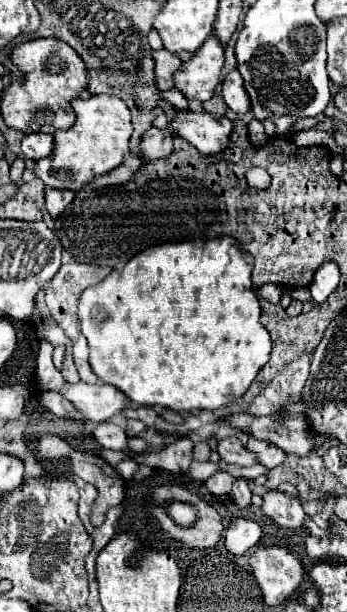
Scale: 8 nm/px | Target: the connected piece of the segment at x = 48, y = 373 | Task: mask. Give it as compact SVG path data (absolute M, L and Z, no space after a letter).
M43 340L39 346L39 354L37 354L37 380L39 380L41 390L59 392L61 386L65 384L65 380L63 380L61 372L53 366L51 354L53 354L53 346Z

